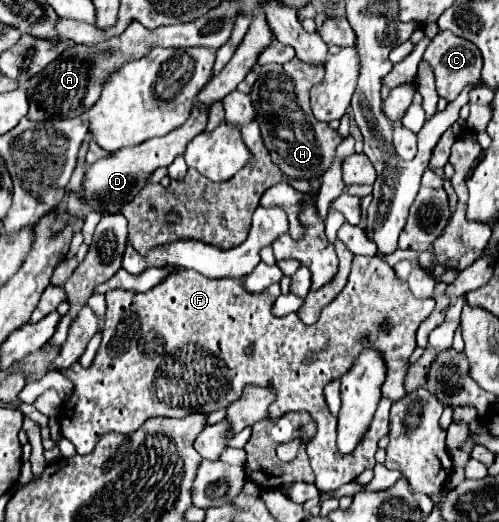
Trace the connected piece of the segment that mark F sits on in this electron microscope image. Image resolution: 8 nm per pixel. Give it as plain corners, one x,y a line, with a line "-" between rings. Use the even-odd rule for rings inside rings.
354,256
352,260
352,272
348,276
348,284
344,286
344,290
336,296
336,300
332,300
324,310
322,310
322,316
318,318
316,324
312,326
306,326
298,314
290,314
286,318
276,318
272,316
272,294
268,290
262,290
262,292
248,292
244,288
244,280
238,280
238,278
224,278
224,280
210,280
206,276
200,276
198,272
192,272
188,268
178,268
174,270
170,276
166,276
158,286
150,288
148,292
130,292
130,290
112,290
112,292
106,292
106,326
104,326
104,334
102,334
102,344
100,344
100,350
96,352
96,358
92,362
90,368
82,368
80,362
76,362
72,368
68,370
60,370
66,378
70,378
74,382
74,392
72,396
62,404
60,408
60,430
62,430
62,436
68,438
76,452
78,454
88,454
92,452
92,448
96,446
96,442
108,434
108,432
120,432
120,434
130,434
134,430
138,430
148,418
154,418
154,416
166,416
166,418
186,418
188,414
196,414
196,412
202,412
202,414
210,414
214,410
222,410
222,408
228,408
232,402
236,402
244,390
244,386
248,384
254,384
254,386
262,386
262,388
270,388
274,394
276,394
276,400
268,406
268,418
272,420
278,420
280,416
284,416
286,412
298,412
298,410
304,410
308,412
314,422
316,422
316,434
314,438
306,444
306,454
310,458
310,464
312,464
312,470
316,474
316,482
320,482
320,488
324,492
334,492
338,490
342,484
348,484
352,482
358,474
362,474
364,470
368,468
374,468
374,454
378,450
378,440
382,436
388,434
388,402
380,402
376,414
374,414
374,420
372,420
372,426
368,428
368,432
364,434
362,442
358,444
358,448
354,448
354,452
350,454
340,454
338,452
338,446
336,444
337,439
337,417
330,414
328,406
326,406
326,400
324,400
324,386
328,382
332,382
334,378
340,378
350,366
352,366
352,360
354,356
362,350
362,348
376,348
378,352
382,352
384,360
386,360
386,366
388,366
388,378
382,386
382,394
386,398
390,398
392,402
400,400
406,392
404,392
404,376
406,376
406,370
408,370
408,360
406,360
406,344
408,344
408,358
412,354
412,350
416,348
416,330
420,326
420,322
434,310
434,300
432,298
426,298
426,300
420,300
416,296
412,296
408,284
404,280
400,280
394,272
392,266
388,266
382,258
378,256
-
246,350
252,350
252,354
246,354

